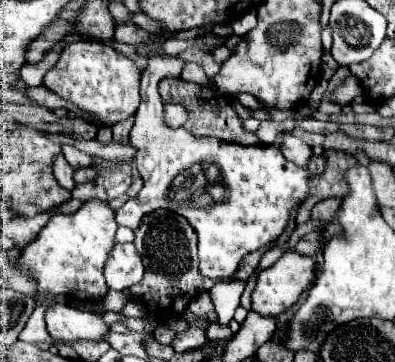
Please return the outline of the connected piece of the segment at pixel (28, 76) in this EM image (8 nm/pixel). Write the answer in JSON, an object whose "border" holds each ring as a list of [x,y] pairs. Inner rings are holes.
{"border":[[[70,34],[66,36],[61,42],[59,42],[59,44],[56,44],[50,50],[49,54],[47,54],[47,56],[45,56],[41,62],[35,64],[24,64],[20,69],[21,79],[29,87],[37,87],[41,85],[46,72],[50,70],[59,59],[60,52],[63,50],[63,46],[69,42],[76,42],[80,40],[87,41],[88,38],[78,34]]]}

